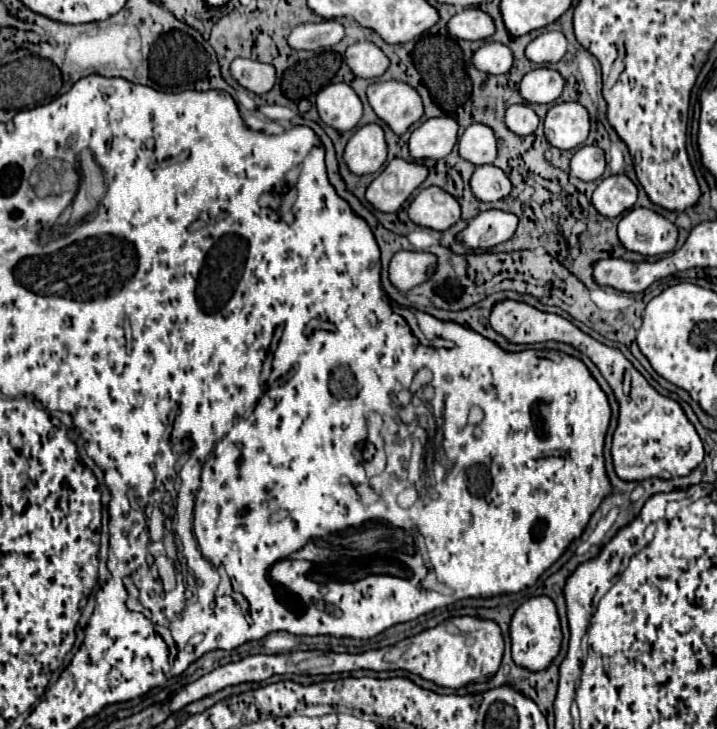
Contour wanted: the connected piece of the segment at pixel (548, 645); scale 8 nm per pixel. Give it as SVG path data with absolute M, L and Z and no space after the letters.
M545 595L533 597L515 611L511 621L511 651L513 651L515 665L525 667L527 671L533 671L533 673L549 669L553 659L559 655L561 641L563 641L563 633L561 633L557 609L549 597Z

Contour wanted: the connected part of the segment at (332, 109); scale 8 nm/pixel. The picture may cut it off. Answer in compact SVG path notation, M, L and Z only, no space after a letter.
M333 83L321 89L315 105L323 123L335 131L349 131L357 127L363 117L363 105L347 83Z

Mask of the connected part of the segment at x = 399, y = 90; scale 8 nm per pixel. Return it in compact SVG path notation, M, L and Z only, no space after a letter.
M379 81L367 89L367 101L375 115L391 127L395 135L405 133L423 117L421 97L413 87L401 81Z

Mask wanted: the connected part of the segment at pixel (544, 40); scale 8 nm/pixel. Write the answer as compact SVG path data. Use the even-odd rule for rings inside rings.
M545 31L535 37L527 49L525 57L533 63L557 63L567 53L567 39L561 31Z

